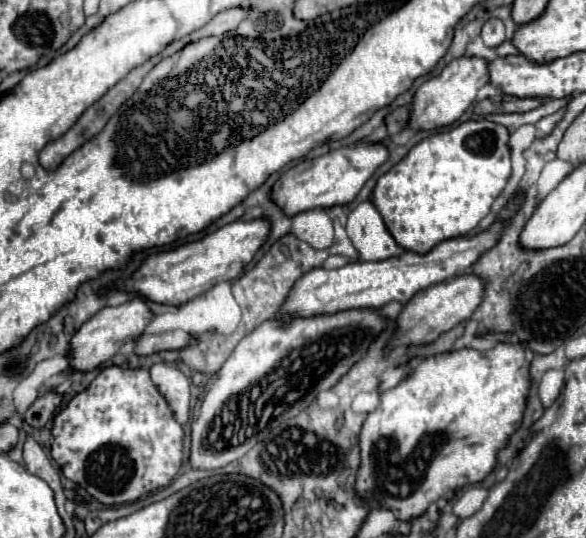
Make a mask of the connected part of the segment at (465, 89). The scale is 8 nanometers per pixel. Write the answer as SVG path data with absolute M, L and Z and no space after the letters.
M460 56L452 60L440 76L424 82L414 96L414 110L410 118L412 128L420 130L432 130L432 128L442 128L452 122L456 122L466 108L476 100L476 94L482 86L490 82L490 72L488 72L488 62L484 58L474 58L474 56Z

